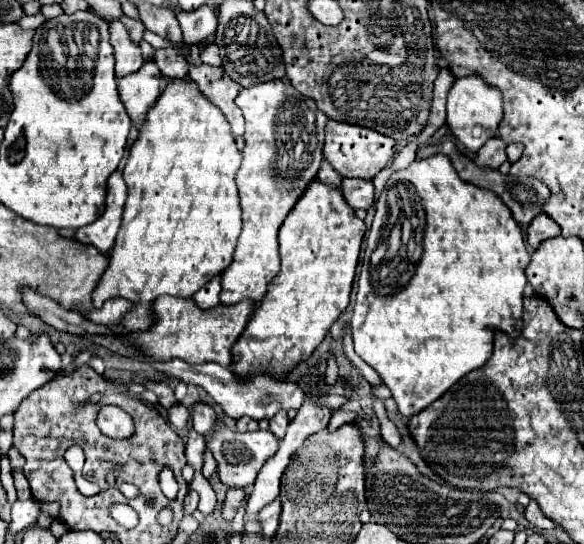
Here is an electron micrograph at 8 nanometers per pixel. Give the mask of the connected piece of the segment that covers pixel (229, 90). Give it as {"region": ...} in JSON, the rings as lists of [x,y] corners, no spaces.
{"region":[[[189,65],[189,77],[199,85],[201,93],[223,111],[233,127],[235,137],[241,137],[245,133],[245,119],[235,105],[235,97],[241,91],[241,85],[235,83],[221,67],[211,65]]]}

